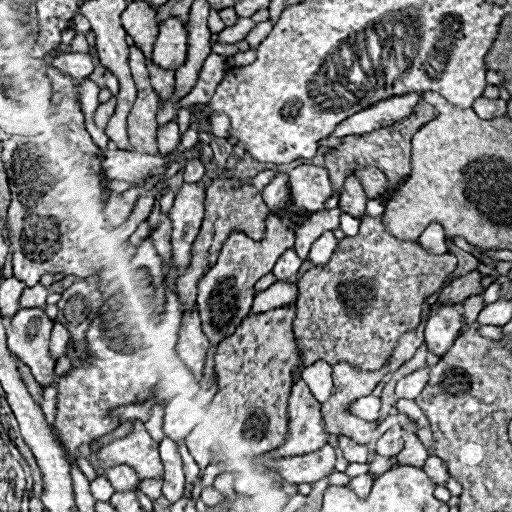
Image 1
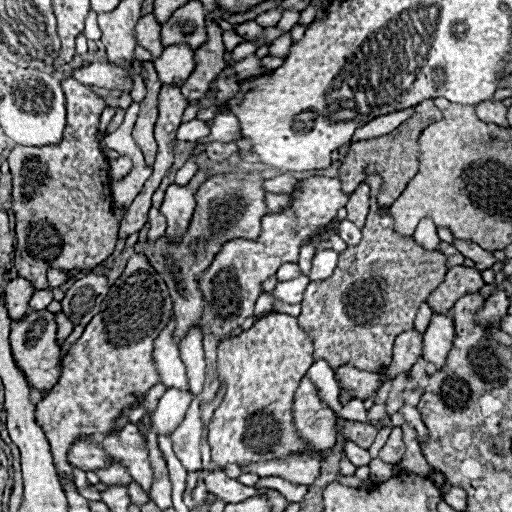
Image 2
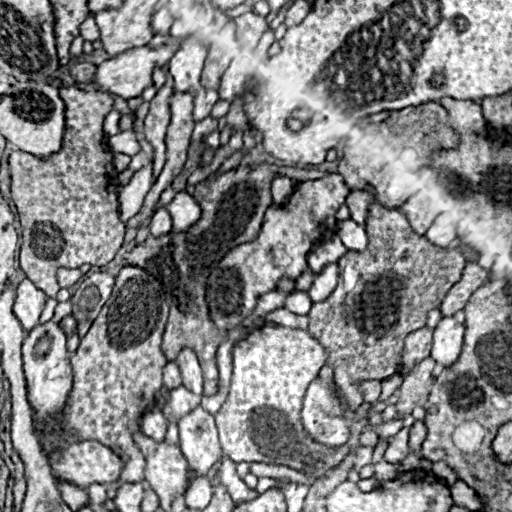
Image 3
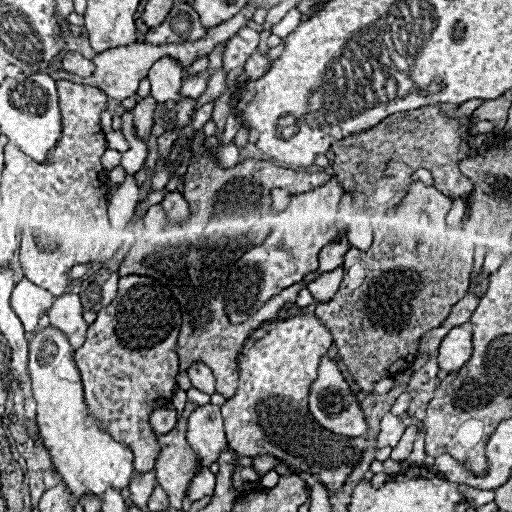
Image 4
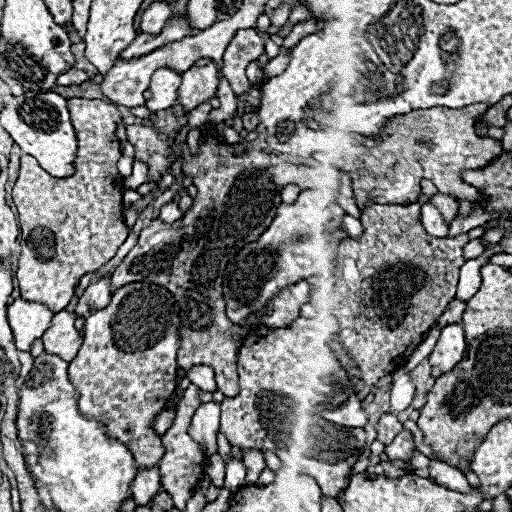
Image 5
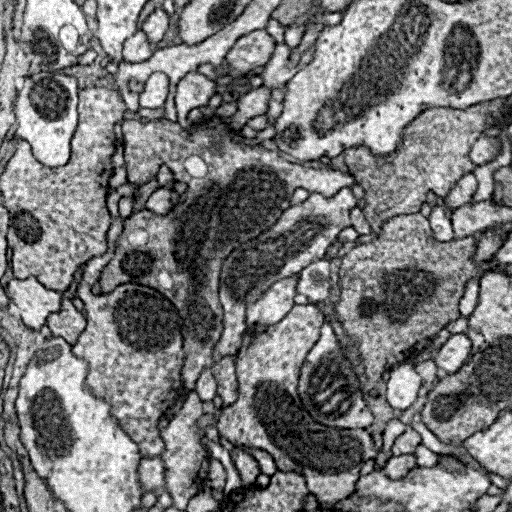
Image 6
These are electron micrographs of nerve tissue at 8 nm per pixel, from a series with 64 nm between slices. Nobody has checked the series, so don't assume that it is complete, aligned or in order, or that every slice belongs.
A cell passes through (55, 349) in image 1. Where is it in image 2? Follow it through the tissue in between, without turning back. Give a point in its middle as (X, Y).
(66, 328)

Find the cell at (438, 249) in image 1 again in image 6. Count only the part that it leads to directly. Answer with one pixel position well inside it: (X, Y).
(440, 224)

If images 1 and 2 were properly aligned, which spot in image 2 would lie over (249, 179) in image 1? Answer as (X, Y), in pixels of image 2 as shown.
(246, 184)

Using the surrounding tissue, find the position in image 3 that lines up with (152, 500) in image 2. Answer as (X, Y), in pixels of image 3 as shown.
(163, 502)

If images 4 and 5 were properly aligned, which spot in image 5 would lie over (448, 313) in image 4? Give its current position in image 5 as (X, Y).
(438, 307)

